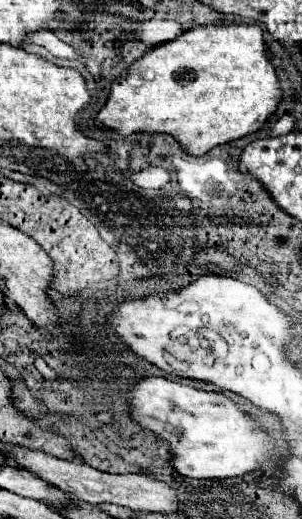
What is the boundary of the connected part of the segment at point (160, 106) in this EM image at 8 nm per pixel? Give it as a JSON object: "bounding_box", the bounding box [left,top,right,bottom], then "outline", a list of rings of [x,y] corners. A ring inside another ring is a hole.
{"bounding_box":[97,25,281,157],"outline":[[[197,25],[179,37],[147,51],[141,59],[111,83],[105,107],[97,113],[97,121],[121,135],[131,133],[167,133],[185,153],[199,157],[209,149],[251,135],[275,113],[281,103],[279,79],[271,61],[265,57],[263,31],[257,25]]]}

